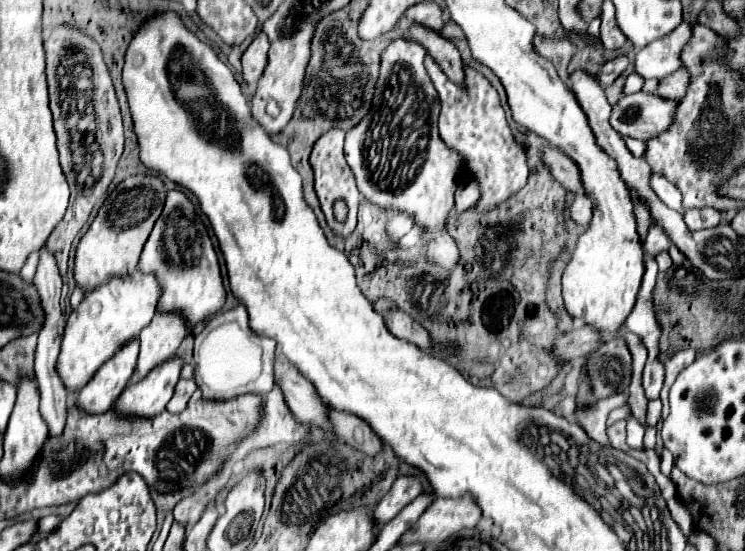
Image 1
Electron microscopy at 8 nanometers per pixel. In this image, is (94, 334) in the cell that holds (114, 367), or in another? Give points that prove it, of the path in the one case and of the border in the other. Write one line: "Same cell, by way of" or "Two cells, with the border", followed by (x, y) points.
Two cells, with the border (90, 381), (109, 358), (112, 358), (124, 345), (131, 342)

